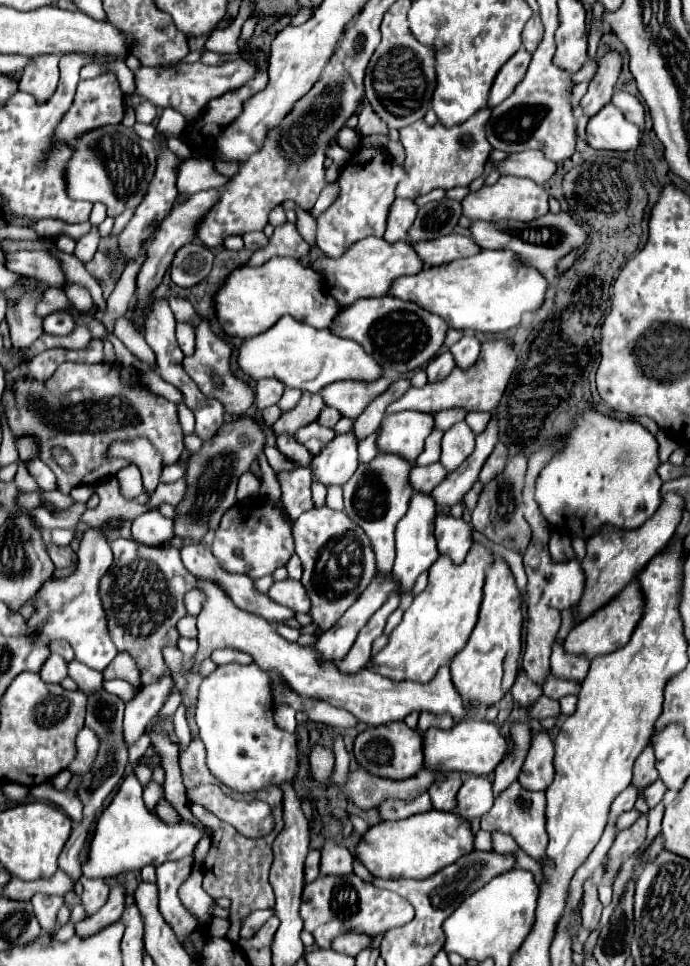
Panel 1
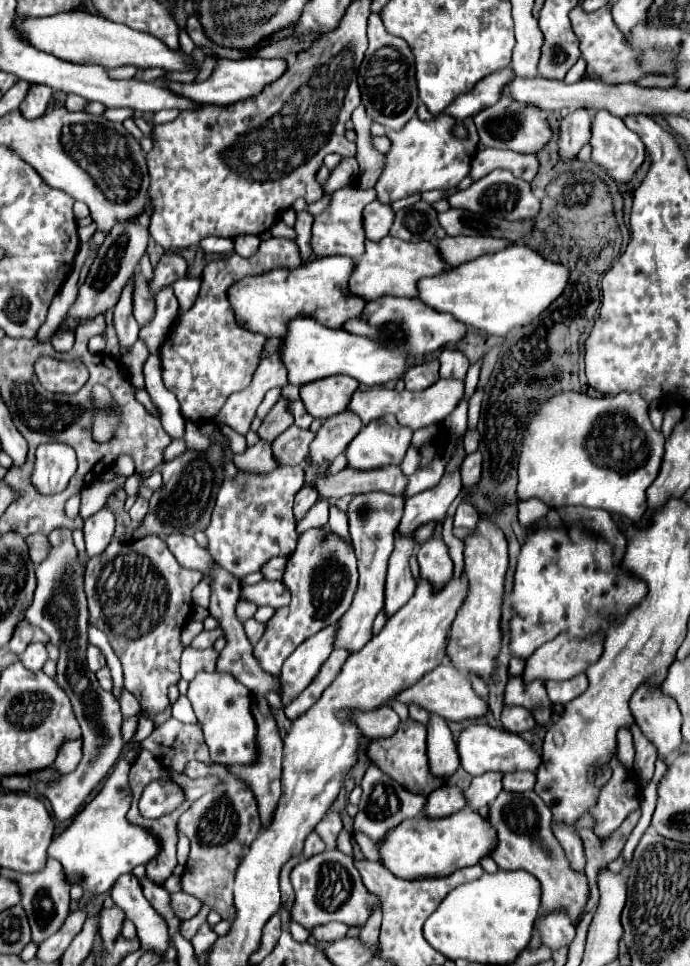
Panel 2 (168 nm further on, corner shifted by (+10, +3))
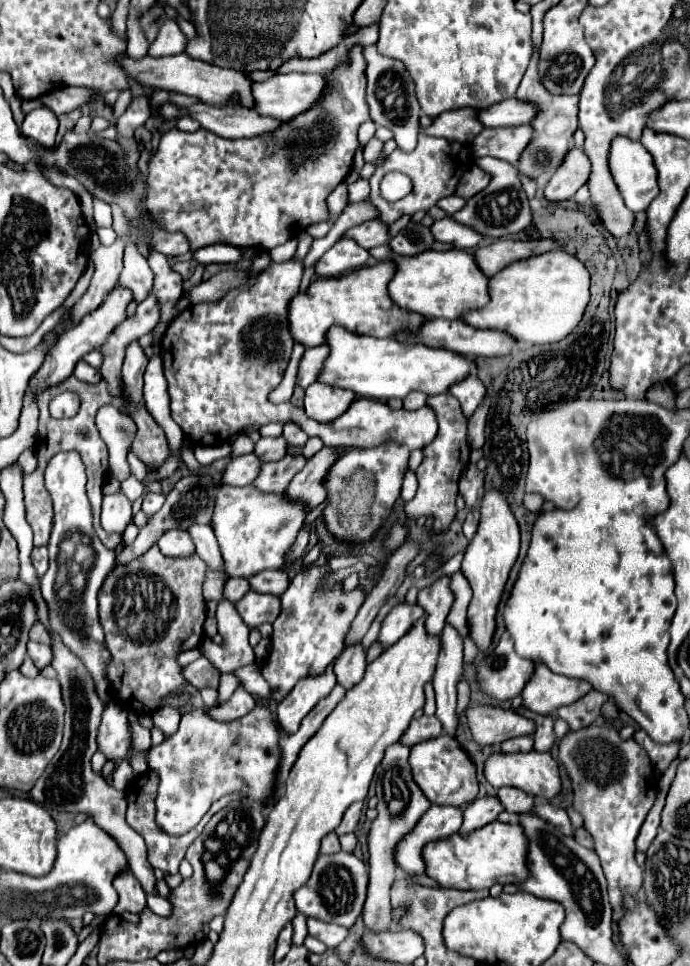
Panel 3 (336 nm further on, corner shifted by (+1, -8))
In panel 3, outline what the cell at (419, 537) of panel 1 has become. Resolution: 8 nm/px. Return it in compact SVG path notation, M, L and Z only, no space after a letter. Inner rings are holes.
M398 604L382 622L382 630L378 634L378 642L382 644L382 648L390 648L394 642L398 642L412 626L414 622L424 616L424 610L416 604Z

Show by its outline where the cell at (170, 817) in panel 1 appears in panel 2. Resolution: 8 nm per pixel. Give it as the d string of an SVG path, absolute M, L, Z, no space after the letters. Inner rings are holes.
M177 831L177 835L179 835L179 843L177 843L177 859L179 859L179 865L185 865L187 859L189 859L189 839L187 839L183 833L179 833L179 831Z

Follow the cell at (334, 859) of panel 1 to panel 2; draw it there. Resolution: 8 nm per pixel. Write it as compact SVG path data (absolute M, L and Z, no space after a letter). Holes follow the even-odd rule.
M339 813L325 815L317 823L315 833L321 837L321 841L327 845L327 849L335 849L337 847L337 835L341 833L341 817L339 817Z

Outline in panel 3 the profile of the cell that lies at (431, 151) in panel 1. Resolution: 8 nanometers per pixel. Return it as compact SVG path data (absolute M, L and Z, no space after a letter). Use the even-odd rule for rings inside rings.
M422 134L418 136L418 146L412 150L412 152L402 152L402 150L394 150L382 166L376 168L376 172L370 176L370 186L372 186L372 192L370 192L370 202L378 208L380 212L380 220L386 224L386 226L392 226L400 216L404 214L414 214L418 210L430 210L440 198L444 196L450 196L454 194L456 186L458 186L458 180L460 180L460 174L466 170L466 166L470 166L472 158L470 158L470 150L468 146L454 146L442 138L422 138ZM386 172L402 172L406 176L410 176L414 180L414 190L412 194L408 194L406 198L398 200L398 202L386 202L382 196L380 196L380 190L378 190L378 184L382 180L382 176Z

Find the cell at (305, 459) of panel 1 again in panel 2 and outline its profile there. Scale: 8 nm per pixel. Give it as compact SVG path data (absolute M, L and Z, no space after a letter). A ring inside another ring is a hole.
M259 441L257 445L249 447L243 455L235 455L235 465L241 471L259 471L259 473L269 473L281 467L281 463L275 459L271 443Z

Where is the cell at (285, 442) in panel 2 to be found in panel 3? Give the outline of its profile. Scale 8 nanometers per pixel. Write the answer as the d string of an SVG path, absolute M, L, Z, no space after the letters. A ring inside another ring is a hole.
M284 456L278 462L266 462L260 466L260 474L254 480L254 488L264 494L282 494L290 484L290 478L294 478L294 474L298 474L304 464L304 456Z

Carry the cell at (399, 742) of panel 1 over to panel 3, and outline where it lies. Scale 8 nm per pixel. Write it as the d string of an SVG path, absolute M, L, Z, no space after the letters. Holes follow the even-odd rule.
M438 736L428 742L420 742L412 746L410 752L410 766L414 780L418 782L420 790L432 804L442 806L462 806L466 802L472 802L478 796L478 778L476 778L476 766L464 752L464 748L456 742L454 736ZM474 780L476 780L476 796L474 796Z

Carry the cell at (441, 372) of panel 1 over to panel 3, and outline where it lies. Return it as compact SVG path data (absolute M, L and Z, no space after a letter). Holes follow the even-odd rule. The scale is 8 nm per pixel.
M410 392L406 398L404 398L404 408L406 410L418 410L422 406L426 406L426 394L422 392Z

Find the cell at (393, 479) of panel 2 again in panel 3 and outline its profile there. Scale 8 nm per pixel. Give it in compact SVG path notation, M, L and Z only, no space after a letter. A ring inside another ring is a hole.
M218 486L212 526L222 552L224 572L228 576L250 578L262 570L280 568L304 518L306 510L280 494L262 494L254 486Z

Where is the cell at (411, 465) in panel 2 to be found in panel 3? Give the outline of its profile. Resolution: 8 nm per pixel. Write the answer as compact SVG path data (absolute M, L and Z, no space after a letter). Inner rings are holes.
M408 470L406 476L404 476L404 482L402 482L402 500L404 500L404 502L408 502L408 500L416 494L416 486L418 486L416 474Z

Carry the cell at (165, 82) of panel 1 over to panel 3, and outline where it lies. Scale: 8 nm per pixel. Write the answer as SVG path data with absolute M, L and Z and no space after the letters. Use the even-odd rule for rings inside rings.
M276 74L266 82L254 82L254 98L258 98L258 106L254 106L254 110L260 114L274 114L274 118L288 122L318 104L326 86L326 78L314 74Z

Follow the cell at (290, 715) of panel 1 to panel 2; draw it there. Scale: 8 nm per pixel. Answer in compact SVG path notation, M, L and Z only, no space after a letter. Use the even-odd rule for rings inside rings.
M300 855L293 856L289 859L289 861L283 866L280 873L280 891L282 904L291 911L291 907L293 906L293 901L295 898L293 887L290 883L290 872L297 864L300 863Z

